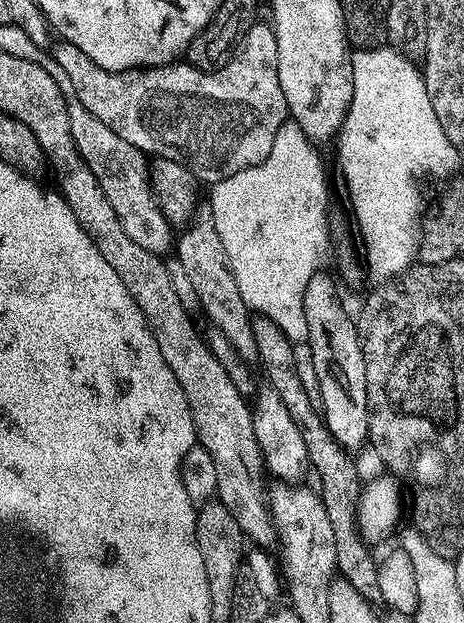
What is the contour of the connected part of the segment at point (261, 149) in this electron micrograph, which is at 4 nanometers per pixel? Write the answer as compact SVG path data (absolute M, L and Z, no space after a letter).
M253 23L244 37L244 44L240 46L238 55L233 57L230 63L226 63L226 67L222 67L213 73L195 69L193 65L187 63L150 65L143 69L127 69L121 73L106 71L106 67L98 67L98 63L94 63L94 59L90 59L90 55L78 51L78 47L74 47L74 43L63 39L55 42L54 56L58 67L62 67L66 84L74 87L74 95L78 95L82 107L86 107L86 111L90 111L90 115L102 119L102 123L106 123L106 127L110 127L110 131L114 131L114 135L122 135L122 139L126 139L126 143L138 147L145 155L174 159L174 163L186 167L197 182L204 183L204 181L208 181L207 183L215 183L226 179L230 175L238 175L238 171L255 169L258 163L262 163L266 159L266 155L270 155L270 147L274 147L274 139L278 139L278 131L283 127L285 121L289 120L286 95L282 95L282 83L278 83L278 39L274 35L271 24L260 24Z

